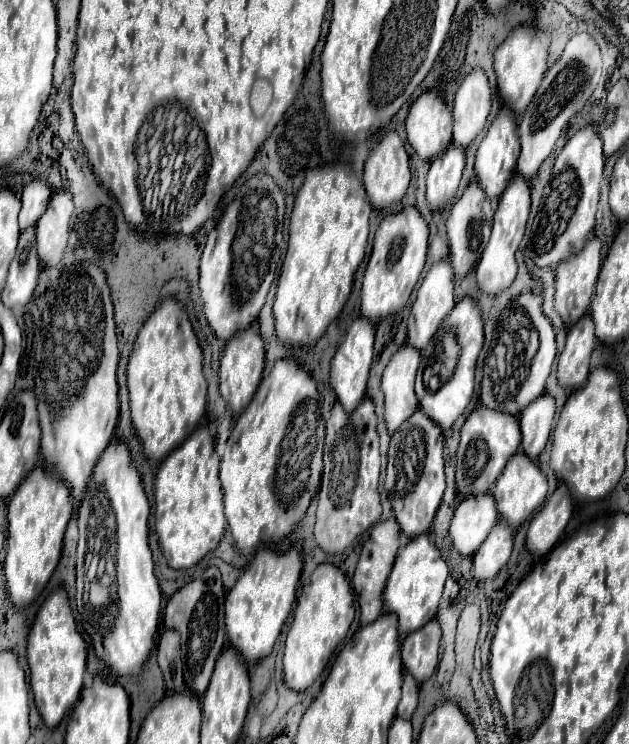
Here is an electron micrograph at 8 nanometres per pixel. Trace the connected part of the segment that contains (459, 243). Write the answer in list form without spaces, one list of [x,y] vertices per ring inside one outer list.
[[[472,181],[464,189],[462,197],[452,205],[450,215],[446,219],[446,229],[448,229],[448,239],[450,239],[450,263],[452,263],[456,279],[462,279],[478,263],[478,259],[490,239],[490,229],[492,229],[490,217],[492,217],[490,199],[480,189],[480,185],[476,181]]]

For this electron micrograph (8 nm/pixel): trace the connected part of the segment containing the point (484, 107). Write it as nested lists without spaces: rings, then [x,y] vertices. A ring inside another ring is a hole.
[[[480,67],[472,69],[454,99],[454,143],[468,147],[484,129],[490,113],[490,85]]]

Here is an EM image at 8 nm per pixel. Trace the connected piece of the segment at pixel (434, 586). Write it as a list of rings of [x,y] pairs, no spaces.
[[[426,533],[414,537],[398,553],[394,569],[392,569],[386,589],[384,589],[384,605],[388,611],[398,615],[400,633],[406,635],[410,631],[418,631],[436,615],[446,577],[448,577],[448,567],[442,559],[440,551],[436,549],[434,541]]]

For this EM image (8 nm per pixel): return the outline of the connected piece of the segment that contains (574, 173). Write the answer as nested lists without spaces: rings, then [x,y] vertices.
[[[584,127],[568,139],[556,163],[552,167],[552,179],[548,183],[544,203],[532,225],[532,241],[528,245],[528,257],[538,267],[556,267],[570,251],[584,247],[588,235],[594,229],[600,181],[604,171],[604,151],[602,139],[594,127]]]

